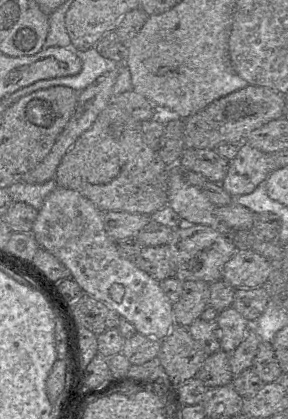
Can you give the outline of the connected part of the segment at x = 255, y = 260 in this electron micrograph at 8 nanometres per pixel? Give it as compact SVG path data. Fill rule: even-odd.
M252 250L237 251L224 265L222 280L235 289L252 289L265 285L272 263Z

